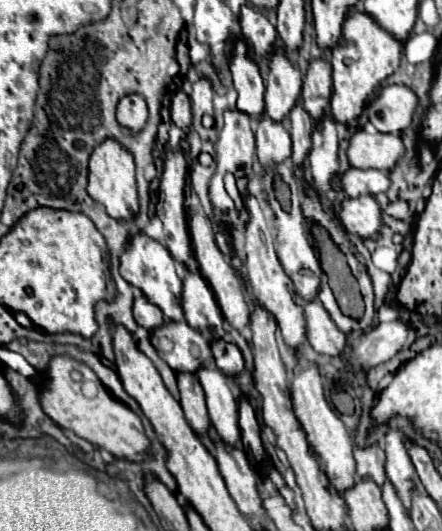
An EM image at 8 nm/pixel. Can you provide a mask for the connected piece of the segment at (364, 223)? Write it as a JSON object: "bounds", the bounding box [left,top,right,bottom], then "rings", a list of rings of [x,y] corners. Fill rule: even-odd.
{"bounds":[338,195,382,239],"rings":[[[362,195],[358,199],[346,199],[338,213],[342,225],[348,233],[362,239],[376,239],[382,225],[382,207],[372,195]]]}

